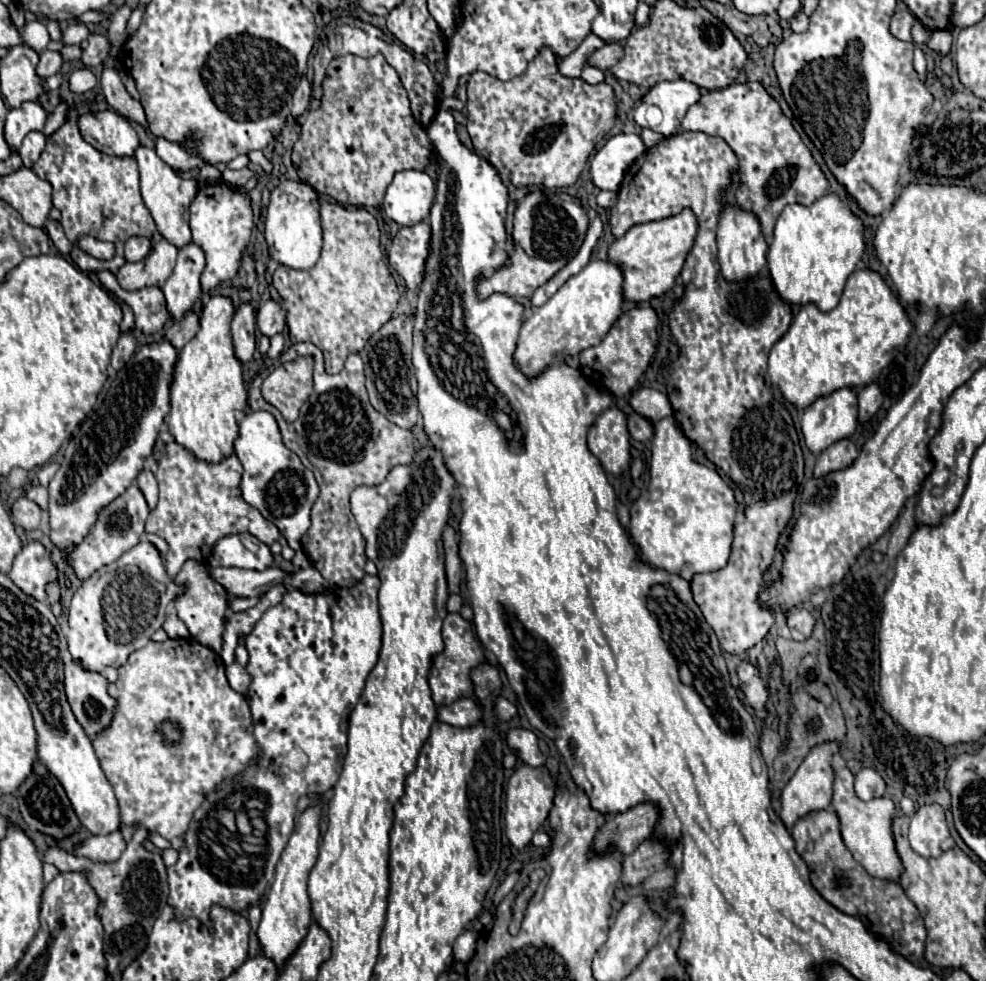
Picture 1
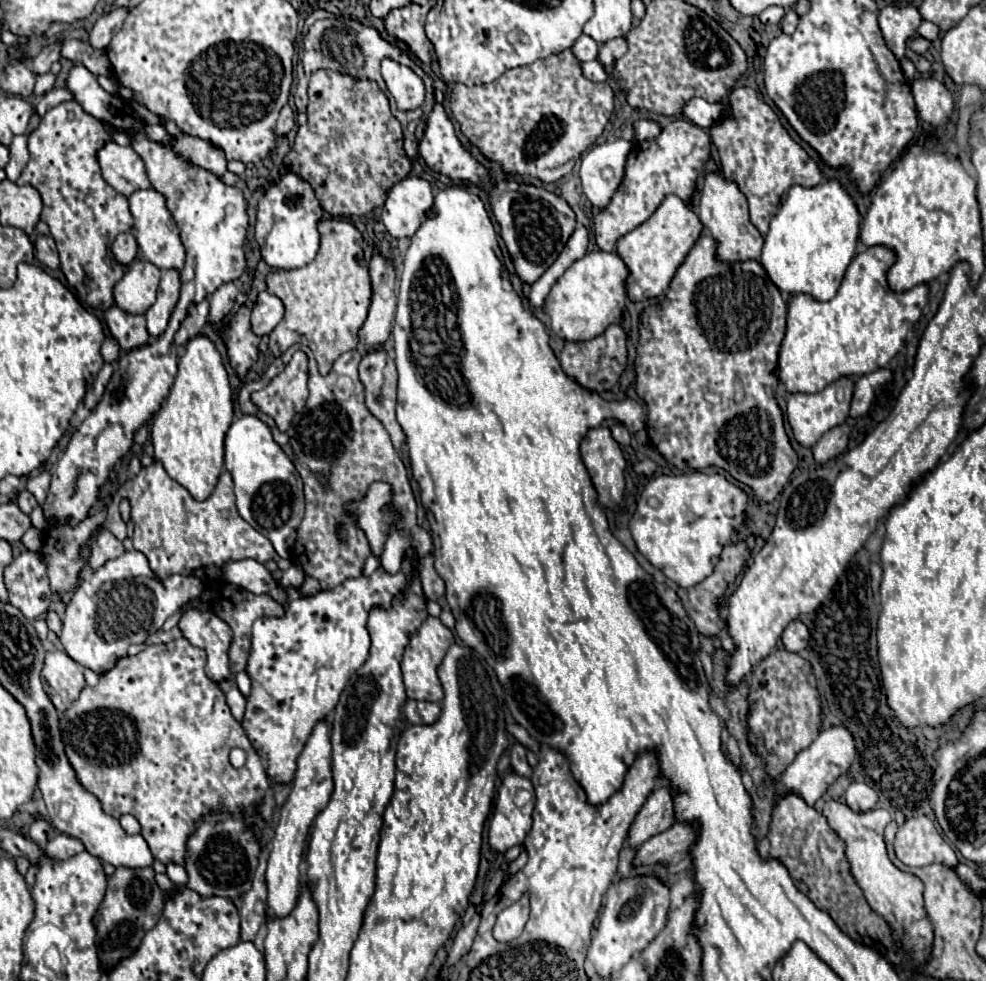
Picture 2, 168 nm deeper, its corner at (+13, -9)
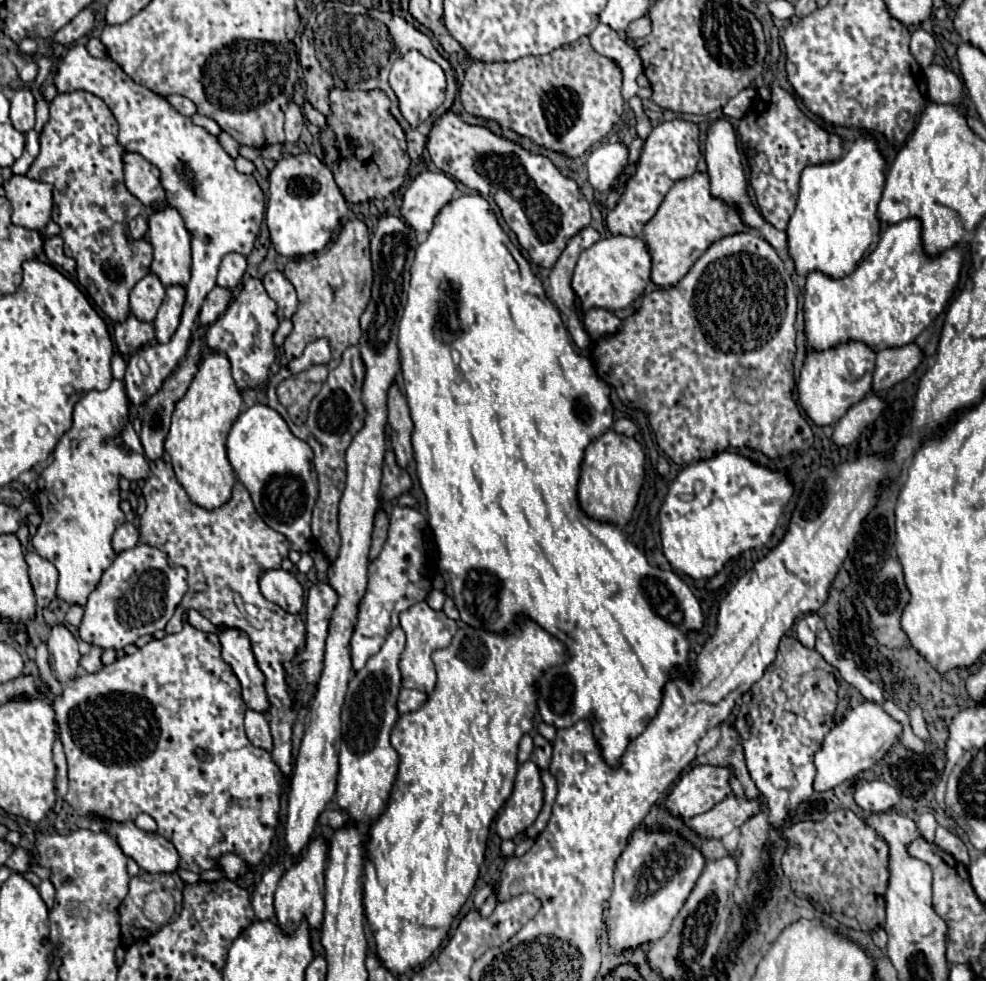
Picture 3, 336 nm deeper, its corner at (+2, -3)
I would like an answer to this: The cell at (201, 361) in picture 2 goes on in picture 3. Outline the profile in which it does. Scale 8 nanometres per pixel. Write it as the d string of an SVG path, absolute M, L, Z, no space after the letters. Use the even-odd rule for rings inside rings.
M212 353L200 363L188 393L176 403L172 415L172 427L166 437L166 453L172 459L172 467L178 483L188 493L188 499L208 511L222 507L232 497L234 471L226 457L226 437L240 413L242 395L232 381L228 357Z

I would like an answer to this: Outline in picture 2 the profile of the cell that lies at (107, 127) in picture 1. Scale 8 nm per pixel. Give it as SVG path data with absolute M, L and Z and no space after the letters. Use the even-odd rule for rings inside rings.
M107 141L97 151L97 161L105 181L125 197L137 189L151 187L143 159L135 153L133 147L121 147L115 141Z

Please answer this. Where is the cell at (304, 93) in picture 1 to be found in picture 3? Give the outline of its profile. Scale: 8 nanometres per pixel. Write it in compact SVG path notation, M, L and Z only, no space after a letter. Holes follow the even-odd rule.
M292 101L292 103L288 105L288 111L286 111L286 123L284 123L286 141L288 141L288 143L296 143L298 137L300 137L302 127L304 127L304 115L302 115L300 107Z

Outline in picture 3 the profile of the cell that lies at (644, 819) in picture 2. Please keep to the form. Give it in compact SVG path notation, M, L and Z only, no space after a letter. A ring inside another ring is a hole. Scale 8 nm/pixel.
M696 765L688 769L670 791L666 797L666 809L684 819L706 813L732 793L730 777L734 777L730 767Z

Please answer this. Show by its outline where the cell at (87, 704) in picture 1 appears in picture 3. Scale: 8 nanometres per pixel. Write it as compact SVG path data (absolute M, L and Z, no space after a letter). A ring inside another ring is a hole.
M54 625L48 639L46 639L46 647L48 647L48 661L50 667L56 675L58 681L68 681L74 679L76 671L78 671L78 661L80 661L80 653L78 653L78 641L76 637L66 629L66 625Z

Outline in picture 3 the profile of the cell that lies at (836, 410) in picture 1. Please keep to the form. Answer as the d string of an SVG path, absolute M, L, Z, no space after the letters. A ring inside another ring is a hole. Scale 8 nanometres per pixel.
M862 341L838 343L836 347L830 347L826 351L808 349L798 381L798 397L808 417L816 425L832 425L840 421L840 417L844 417L844 413L870 391L874 363L874 349Z

